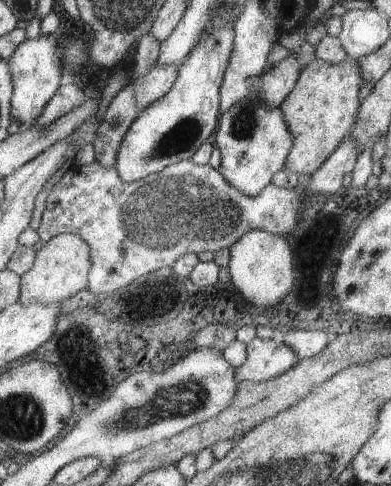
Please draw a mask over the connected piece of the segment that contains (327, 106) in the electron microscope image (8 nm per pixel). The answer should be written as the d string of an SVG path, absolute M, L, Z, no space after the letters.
M348 58L343 64L314 59L305 68L300 69L296 87L280 104L281 114L293 135L292 152L284 170L298 174L315 174L321 165L339 147L339 140L349 136L359 108L360 92L363 86L363 74L357 60Z

